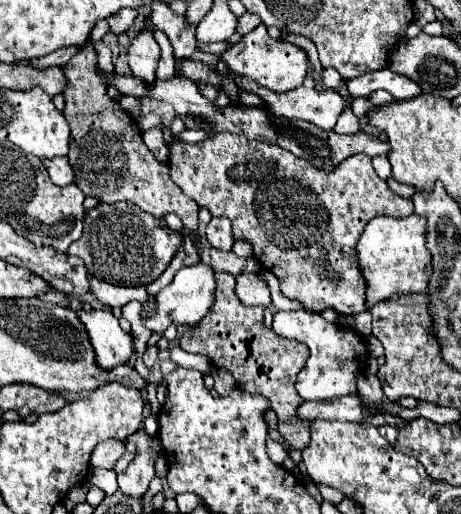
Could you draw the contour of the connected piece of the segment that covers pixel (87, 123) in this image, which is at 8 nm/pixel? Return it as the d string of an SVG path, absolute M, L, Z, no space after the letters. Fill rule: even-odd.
M87 41L61 69L67 79L67 87L63 89L63 115L71 127L67 159L75 173L75 185L87 197L95 197L101 203L133 201L147 213L153 213L153 217L163 217L169 211L177 213L189 229L197 231L199 205L181 193L169 177L167 161L153 157L141 139L141 129L135 119L107 95L107 85L97 73L97 51L93 43Z

